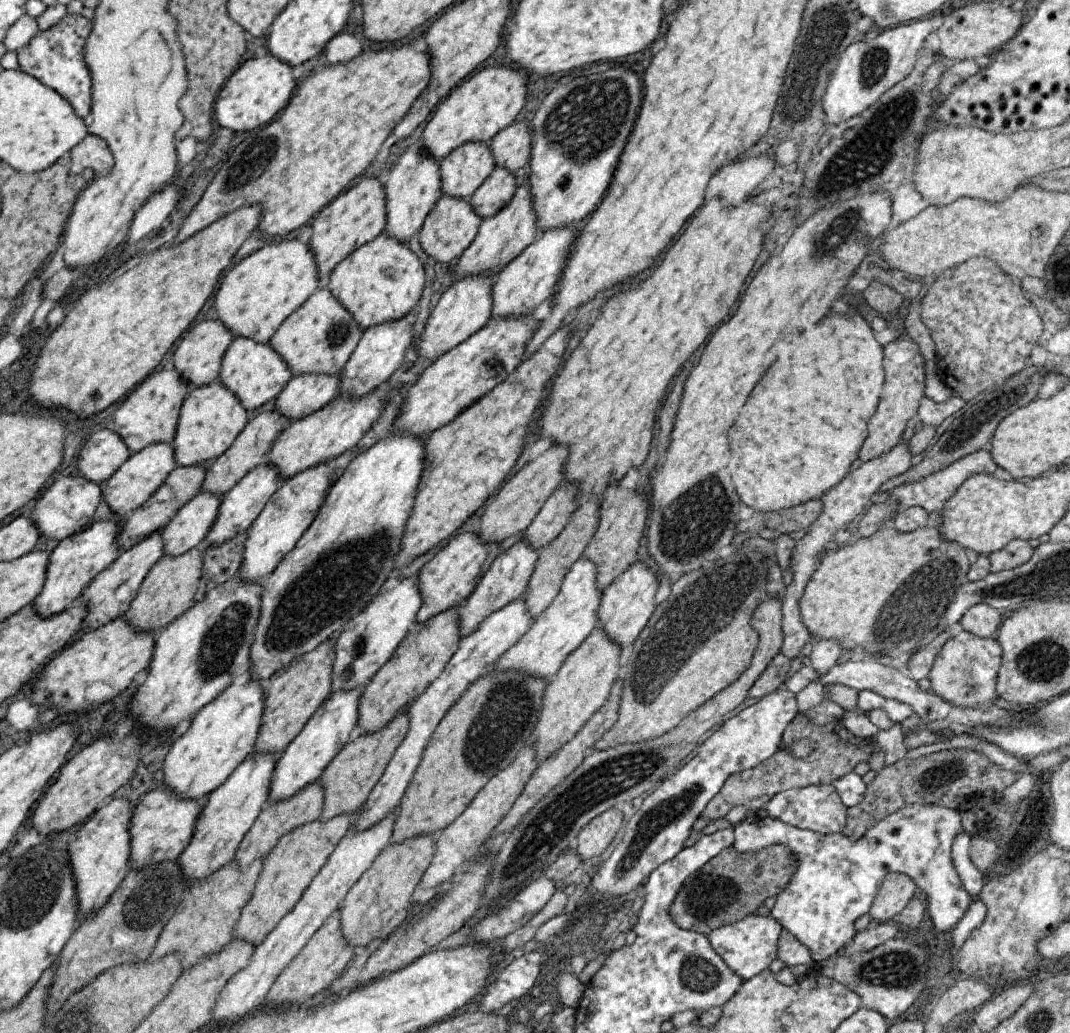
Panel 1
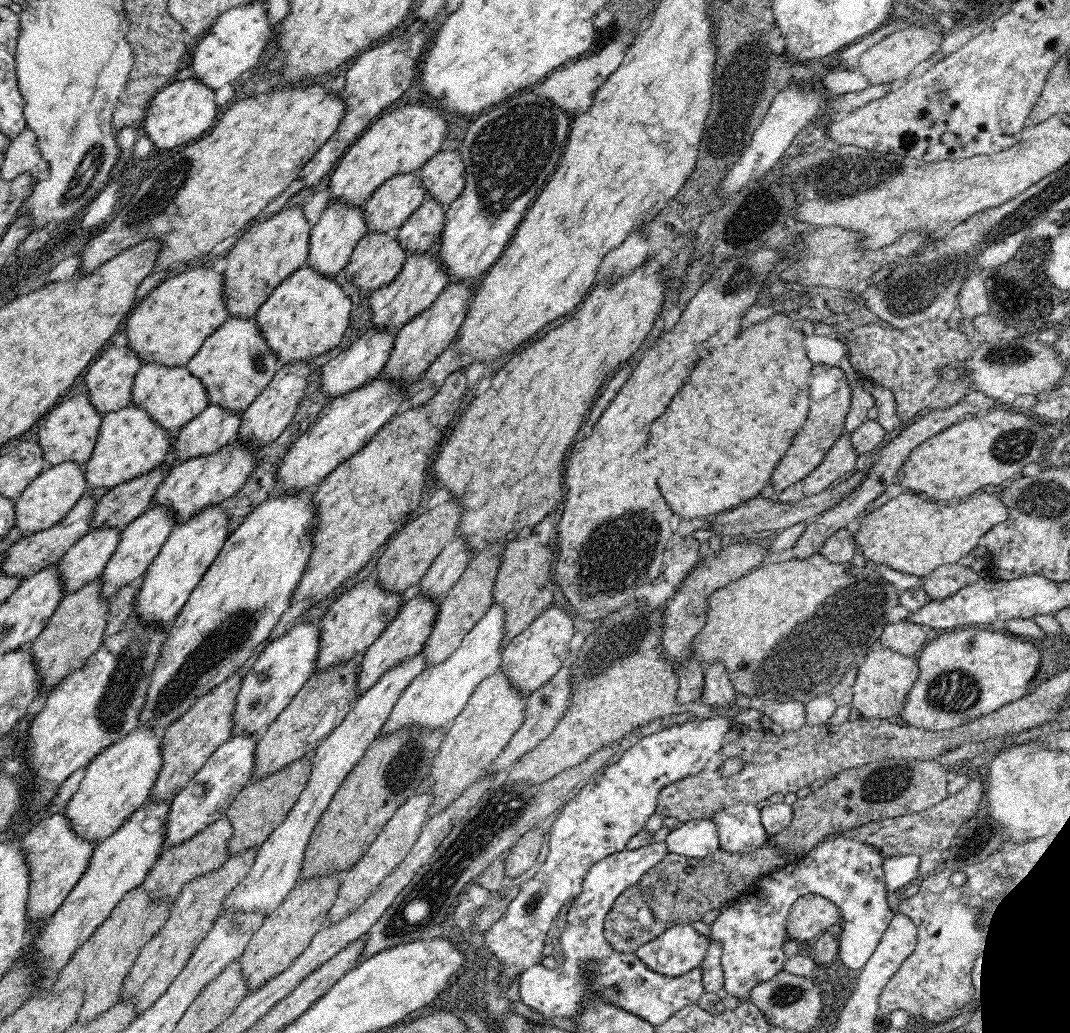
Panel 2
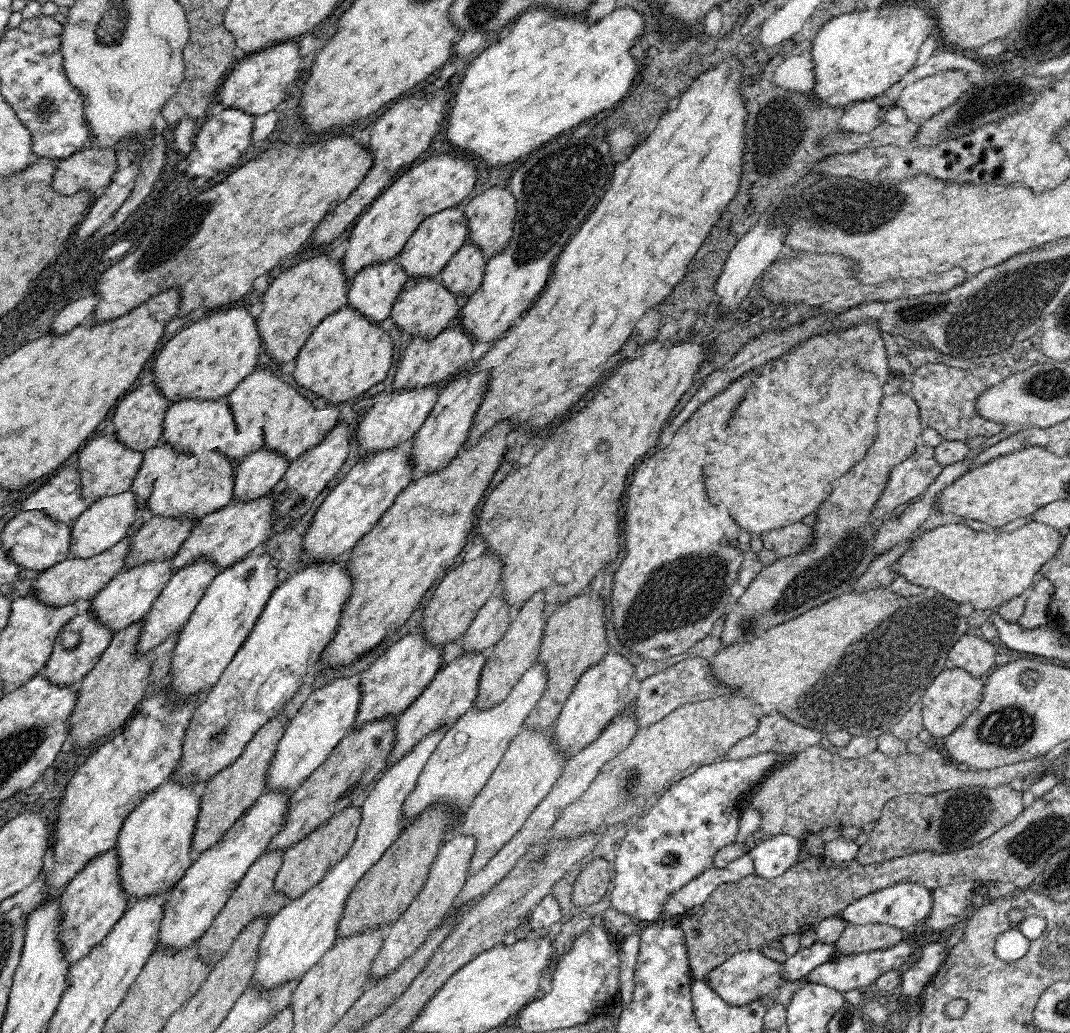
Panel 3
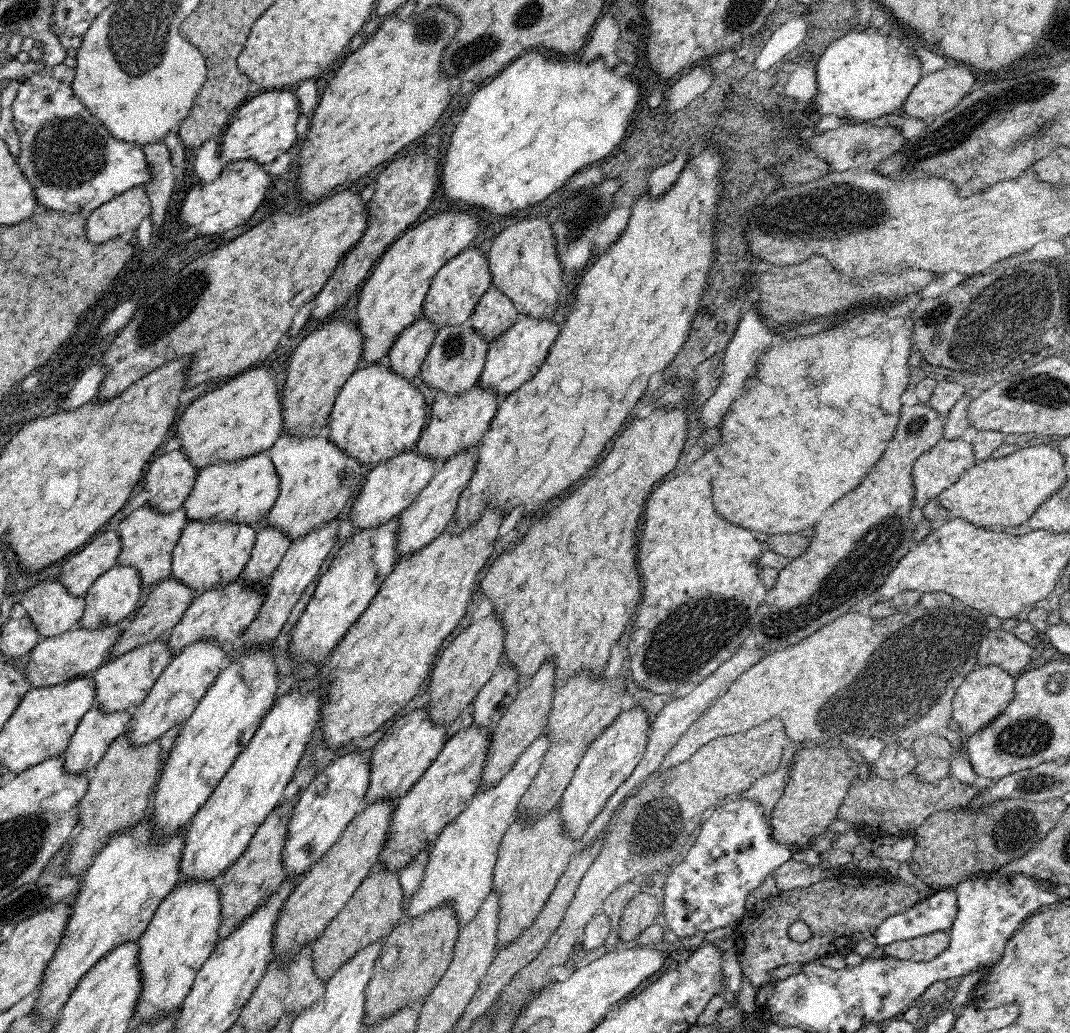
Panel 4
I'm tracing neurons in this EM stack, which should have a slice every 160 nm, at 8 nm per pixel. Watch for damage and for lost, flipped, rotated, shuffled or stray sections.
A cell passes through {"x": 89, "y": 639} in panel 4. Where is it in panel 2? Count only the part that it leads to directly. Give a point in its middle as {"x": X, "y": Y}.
{"x": 34, "y": 553}

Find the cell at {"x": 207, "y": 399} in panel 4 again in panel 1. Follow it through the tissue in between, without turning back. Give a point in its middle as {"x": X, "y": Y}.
{"x": 259, "y": 293}

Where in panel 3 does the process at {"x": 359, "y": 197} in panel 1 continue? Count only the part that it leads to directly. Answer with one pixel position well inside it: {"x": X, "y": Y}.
{"x": 299, "y": 299}

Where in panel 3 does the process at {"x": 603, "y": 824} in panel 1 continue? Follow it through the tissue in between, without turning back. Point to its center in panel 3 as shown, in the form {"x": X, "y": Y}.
{"x": 593, "y": 883}

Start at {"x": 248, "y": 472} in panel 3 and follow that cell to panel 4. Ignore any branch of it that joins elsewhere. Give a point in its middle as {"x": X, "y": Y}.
{"x": 271, "y": 545}

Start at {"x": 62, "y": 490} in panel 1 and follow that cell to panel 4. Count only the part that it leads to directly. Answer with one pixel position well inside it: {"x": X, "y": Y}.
{"x": 53, "y": 610}

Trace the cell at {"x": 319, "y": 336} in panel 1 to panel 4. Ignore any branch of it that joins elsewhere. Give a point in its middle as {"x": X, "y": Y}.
{"x": 315, "y": 478}

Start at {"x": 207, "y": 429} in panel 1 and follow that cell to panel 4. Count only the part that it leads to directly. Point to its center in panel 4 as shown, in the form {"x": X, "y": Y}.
{"x": 209, "y": 556}

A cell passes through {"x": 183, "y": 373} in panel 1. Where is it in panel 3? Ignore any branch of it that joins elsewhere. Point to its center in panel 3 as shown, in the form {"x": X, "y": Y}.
{"x": 138, "y": 423}

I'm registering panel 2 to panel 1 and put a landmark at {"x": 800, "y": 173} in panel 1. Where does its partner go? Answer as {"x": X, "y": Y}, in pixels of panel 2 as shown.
{"x": 736, "y": 191}

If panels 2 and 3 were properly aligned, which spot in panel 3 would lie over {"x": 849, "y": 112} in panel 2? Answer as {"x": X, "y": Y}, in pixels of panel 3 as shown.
{"x": 904, "y": 144}

